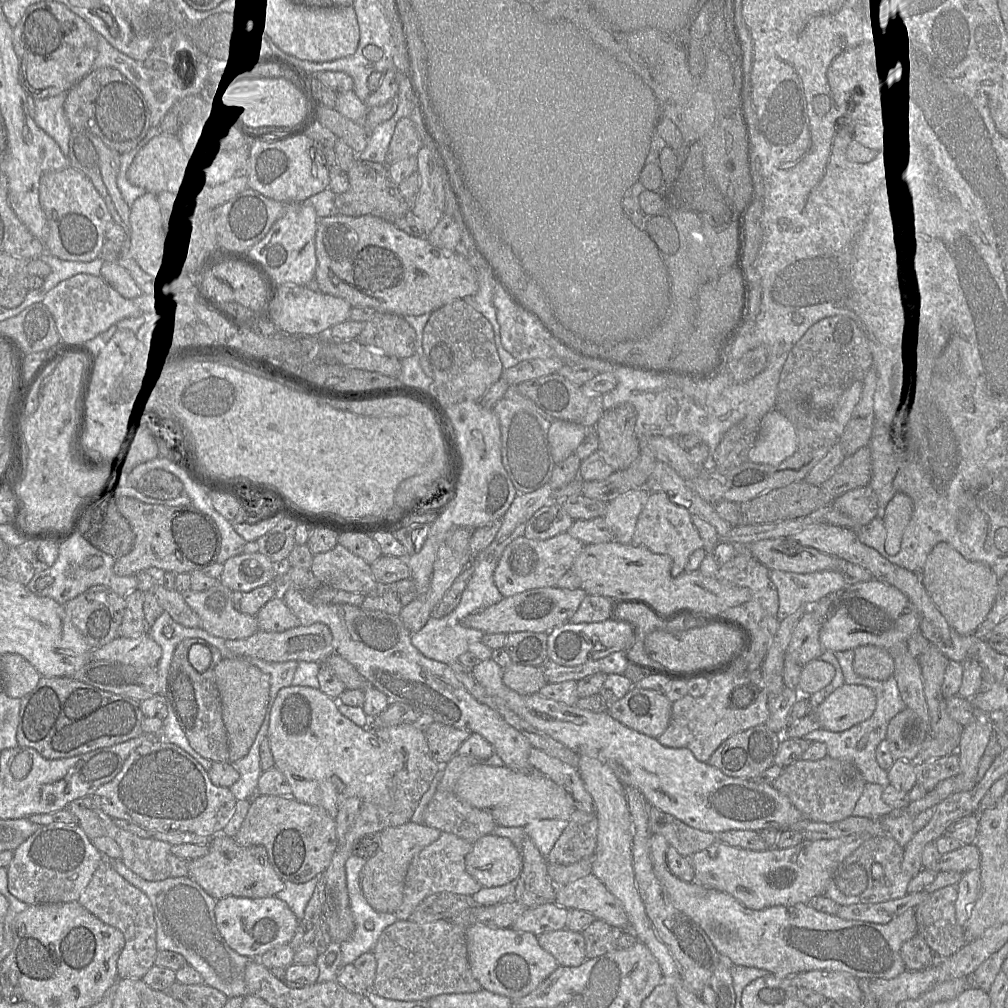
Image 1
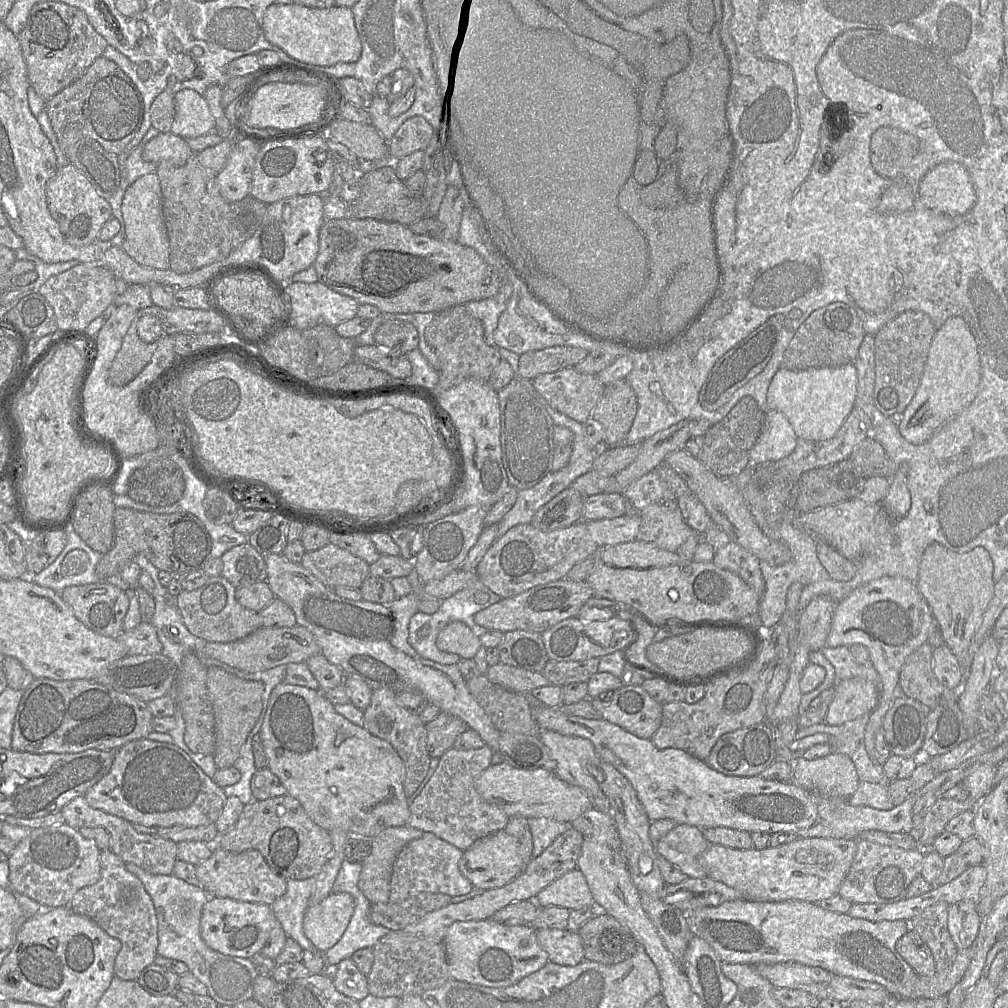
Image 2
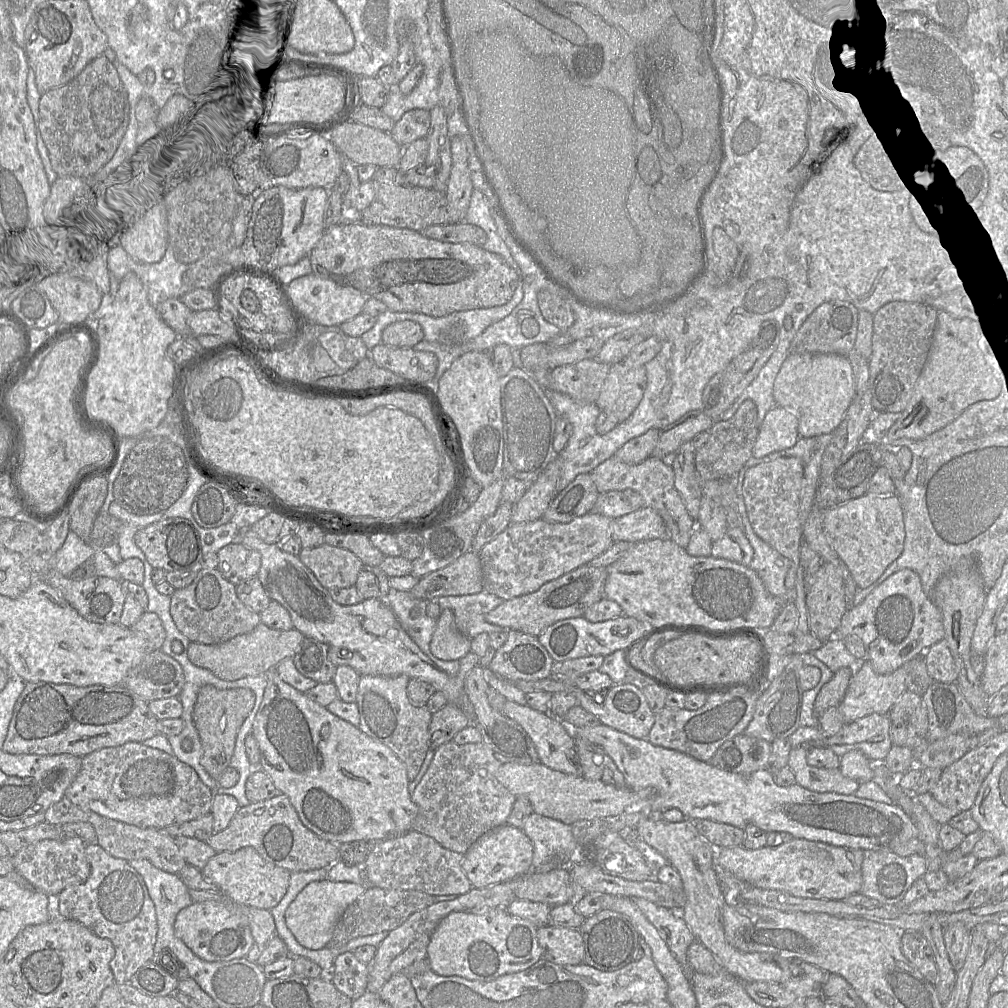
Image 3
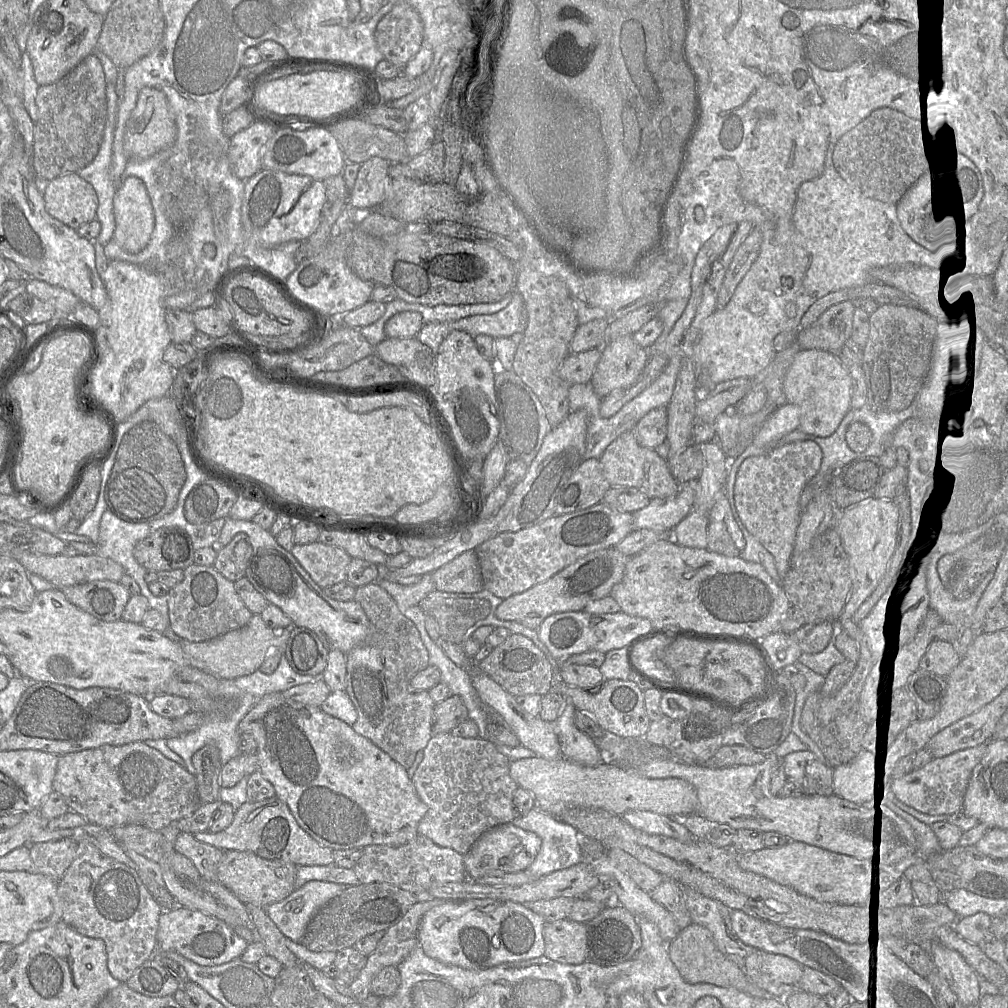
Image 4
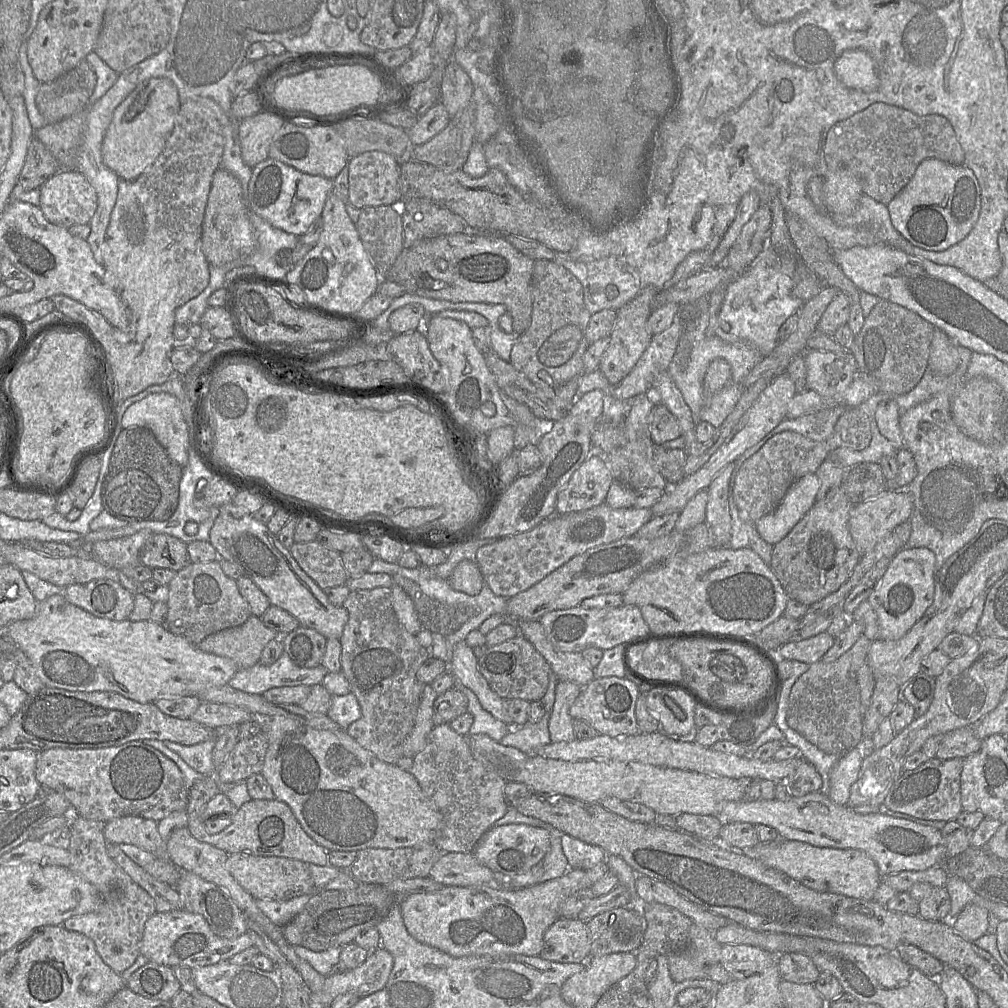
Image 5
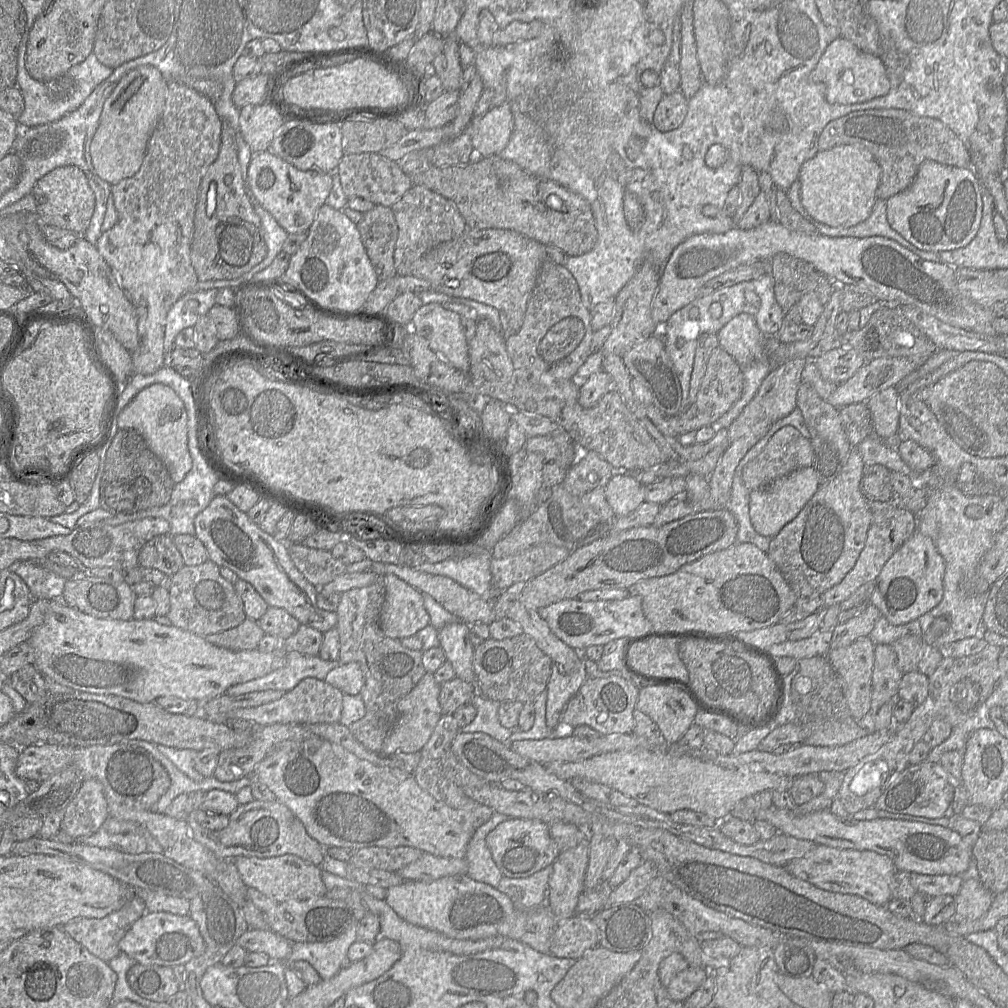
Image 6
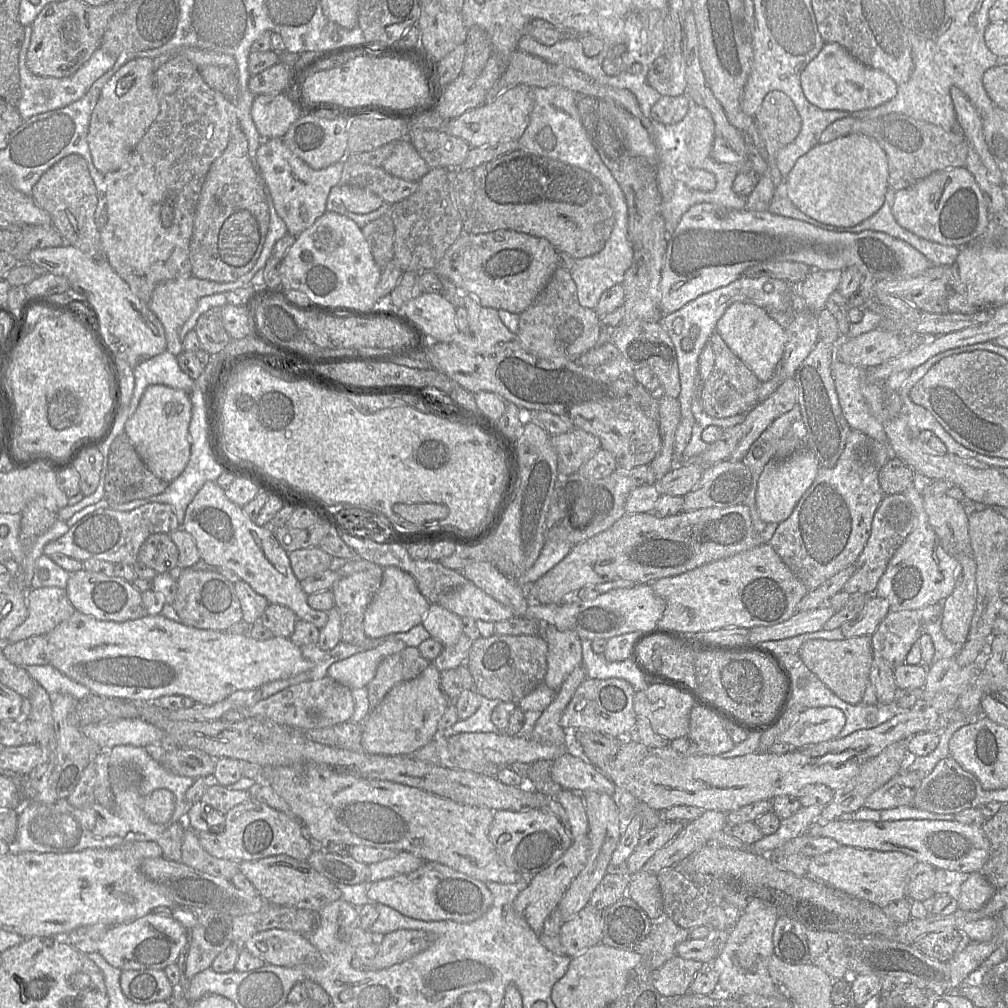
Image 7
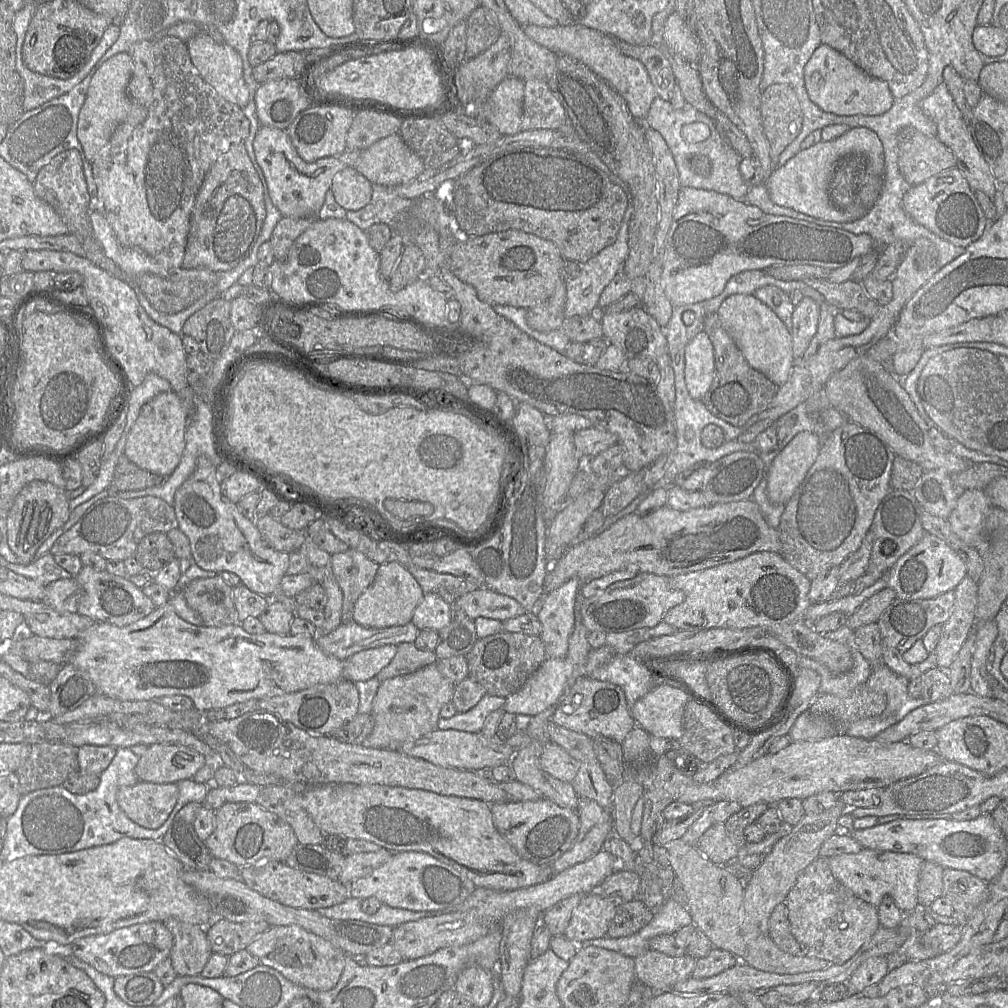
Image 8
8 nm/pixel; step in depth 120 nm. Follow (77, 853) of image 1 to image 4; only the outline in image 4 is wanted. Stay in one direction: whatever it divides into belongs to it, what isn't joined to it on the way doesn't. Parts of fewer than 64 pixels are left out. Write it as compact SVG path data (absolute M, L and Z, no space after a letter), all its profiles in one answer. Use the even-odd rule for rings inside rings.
M61 839L36 843L30 846L34 872L60 881L75 859L78 843L72 839Z

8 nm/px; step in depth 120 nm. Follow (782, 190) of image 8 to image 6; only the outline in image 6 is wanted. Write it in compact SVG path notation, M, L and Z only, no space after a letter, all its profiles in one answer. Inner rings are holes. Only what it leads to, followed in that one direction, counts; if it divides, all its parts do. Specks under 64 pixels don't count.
M840 145L817 154L806 161L799 173L800 198L803 207L811 217L831 227L851 227L866 220L877 200L876 191L881 177L881 167L872 153L861 145Z

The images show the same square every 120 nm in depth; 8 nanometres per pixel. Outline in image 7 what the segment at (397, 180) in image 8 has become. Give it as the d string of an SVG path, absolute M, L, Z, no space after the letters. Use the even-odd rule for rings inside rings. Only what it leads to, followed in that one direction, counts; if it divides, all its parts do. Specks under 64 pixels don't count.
M407 138L390 143L395 143L394 149L381 167L398 178L419 182L431 169L426 161Z

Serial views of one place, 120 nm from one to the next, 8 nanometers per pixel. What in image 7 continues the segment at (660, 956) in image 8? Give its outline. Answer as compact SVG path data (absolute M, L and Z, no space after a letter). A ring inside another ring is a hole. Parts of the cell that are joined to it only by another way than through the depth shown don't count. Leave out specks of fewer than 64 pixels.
M678 955L652 971L653 984L662 996L684 995L702 967L702 962Z

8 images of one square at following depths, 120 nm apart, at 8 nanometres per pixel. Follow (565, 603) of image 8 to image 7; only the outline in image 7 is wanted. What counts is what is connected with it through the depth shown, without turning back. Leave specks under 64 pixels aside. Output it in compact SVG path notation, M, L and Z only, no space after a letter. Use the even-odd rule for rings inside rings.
M545 625L542 636L547 642L547 672L545 684L558 692L564 680L583 664L581 639L571 630L560 631L554 625Z

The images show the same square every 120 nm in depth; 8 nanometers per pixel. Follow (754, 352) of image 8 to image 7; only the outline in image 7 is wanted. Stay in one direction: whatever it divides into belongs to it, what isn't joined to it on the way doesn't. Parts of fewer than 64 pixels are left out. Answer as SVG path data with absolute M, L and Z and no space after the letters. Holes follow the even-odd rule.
M733 303L718 321L715 332L760 382L769 381L774 376L783 357L787 336L785 329L765 309L754 304Z

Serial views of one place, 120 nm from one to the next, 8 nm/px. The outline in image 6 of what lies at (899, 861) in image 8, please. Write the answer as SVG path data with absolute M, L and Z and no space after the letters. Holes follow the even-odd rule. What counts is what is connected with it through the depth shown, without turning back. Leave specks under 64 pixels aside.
M817 844L801 858L789 862L785 868L793 876L820 889L844 894L855 894L873 904L883 904L890 895L889 885L896 871L892 860L870 850L835 848Z

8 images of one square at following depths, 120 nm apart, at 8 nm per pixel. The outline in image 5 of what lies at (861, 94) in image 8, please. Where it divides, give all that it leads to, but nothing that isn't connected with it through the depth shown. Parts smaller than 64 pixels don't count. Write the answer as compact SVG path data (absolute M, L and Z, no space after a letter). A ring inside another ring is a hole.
M861 49L845 51L836 60L834 71L837 78L851 89L872 92L880 84L873 58Z

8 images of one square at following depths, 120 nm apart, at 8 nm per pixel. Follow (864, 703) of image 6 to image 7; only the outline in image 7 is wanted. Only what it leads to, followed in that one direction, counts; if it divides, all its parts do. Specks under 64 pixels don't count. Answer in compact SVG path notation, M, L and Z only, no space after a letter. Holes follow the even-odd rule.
M858 636L843 640L812 639L804 642L798 656L835 695L849 704L862 701L870 682L873 650L869 636Z

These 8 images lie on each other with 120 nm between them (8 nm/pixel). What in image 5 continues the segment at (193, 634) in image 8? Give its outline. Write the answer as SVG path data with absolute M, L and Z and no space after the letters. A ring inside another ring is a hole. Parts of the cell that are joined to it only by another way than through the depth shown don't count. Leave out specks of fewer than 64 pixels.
M63 593L52 595L39 603L38 611L32 618L10 623L2 634L25 652L45 686L68 691L116 692L142 704L155 703L162 698L196 696L205 689L226 685L239 671L233 660L201 651L183 637L168 631L162 624L149 619L134 622L99 618L69 603Z

